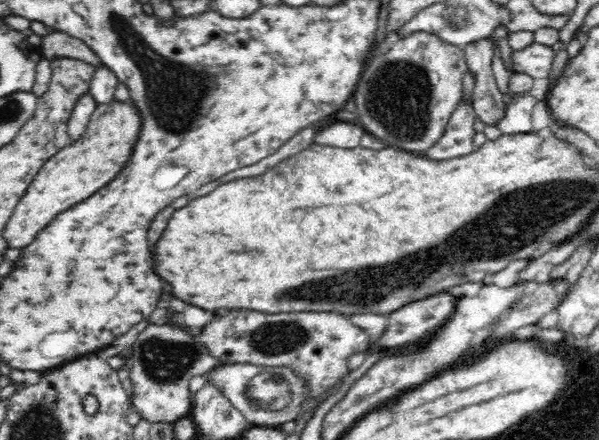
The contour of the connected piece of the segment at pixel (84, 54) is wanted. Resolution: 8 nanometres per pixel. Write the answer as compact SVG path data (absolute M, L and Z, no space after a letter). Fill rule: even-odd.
M63 31L47 33L42 37L42 54L51 59L54 57L77 59L99 68L102 62L94 50L91 50L81 39Z

